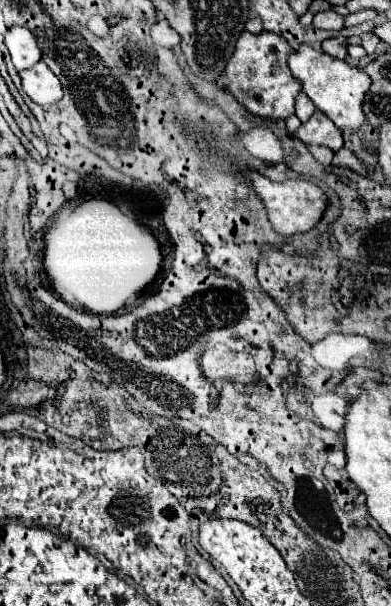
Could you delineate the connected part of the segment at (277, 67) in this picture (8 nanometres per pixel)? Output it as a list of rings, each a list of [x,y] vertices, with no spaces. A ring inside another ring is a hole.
[[[243,31],[237,39],[235,53],[227,61],[225,73],[229,77],[227,91],[253,115],[267,117],[275,121],[285,121],[295,113],[295,97],[301,91],[301,85],[297,79],[293,79],[287,59],[293,55],[291,45],[281,39],[281,35],[273,35],[269,31],[263,31],[259,35],[251,35],[249,31]]]

